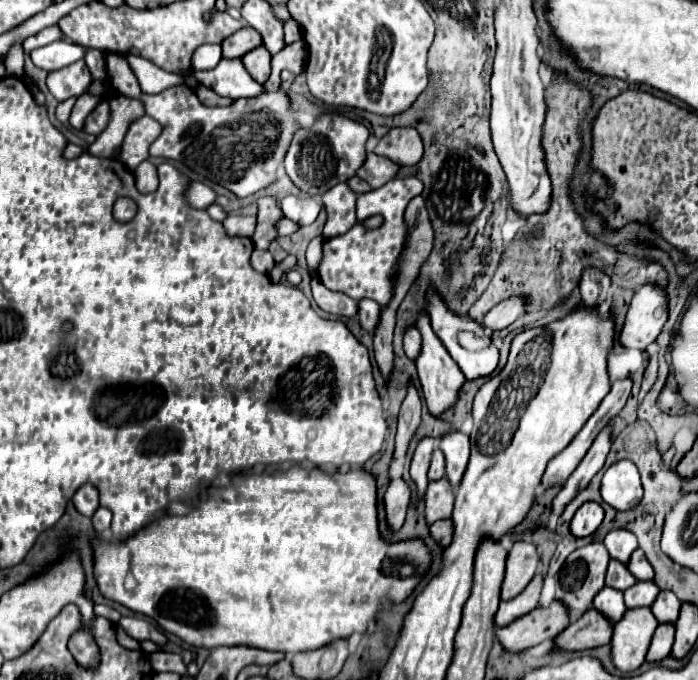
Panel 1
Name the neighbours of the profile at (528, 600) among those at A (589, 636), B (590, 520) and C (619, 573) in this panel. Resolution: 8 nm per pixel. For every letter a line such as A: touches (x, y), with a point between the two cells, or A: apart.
A: apart
B: apart
C: apart

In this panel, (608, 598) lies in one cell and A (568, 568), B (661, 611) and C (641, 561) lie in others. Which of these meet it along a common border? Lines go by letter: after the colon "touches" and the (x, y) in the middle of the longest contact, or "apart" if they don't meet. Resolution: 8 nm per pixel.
A: touches (596, 594)
B: apart
C: apart

